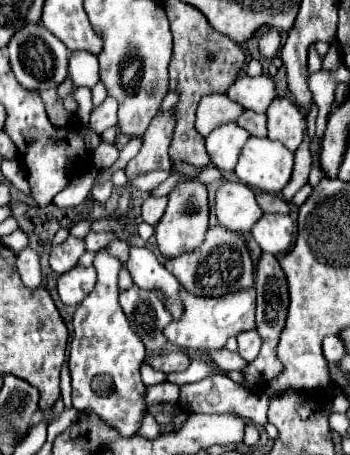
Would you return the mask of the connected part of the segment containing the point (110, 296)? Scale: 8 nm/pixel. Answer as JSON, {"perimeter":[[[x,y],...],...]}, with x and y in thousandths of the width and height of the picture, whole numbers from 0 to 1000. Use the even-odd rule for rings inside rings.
{"perimeter":[[[289,547],[266,582],[277,591],[277,626],[209,692],[209,749],[197,758],[209,895],[220,903],[249,899],[271,908],[346,960],[374,960],[420,908],[420,890],[409,881],[414,846],[397,829],[397,807],[420,771],[409,749],[380,732],[334,657],[334,600],[346,578],[329,565],[311,565],[300,547]]]}

